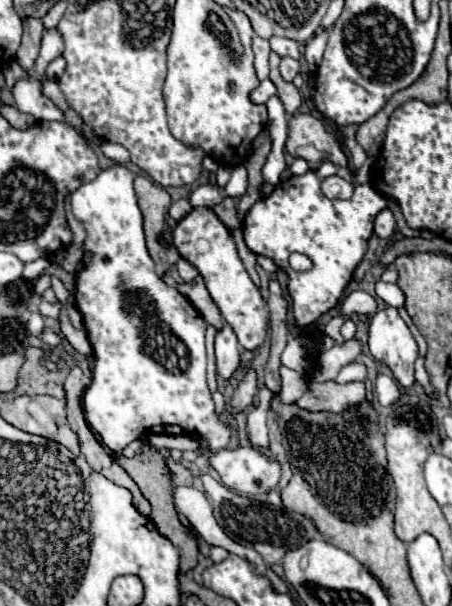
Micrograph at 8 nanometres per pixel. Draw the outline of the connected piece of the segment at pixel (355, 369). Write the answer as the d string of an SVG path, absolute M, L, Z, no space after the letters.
M350 363L350 365L346 365L346 367L342 367L340 369L340 373L338 373L338 383L352 383L354 381L362 381L362 373L366 371L366 367L364 365L360 365L360 363Z

